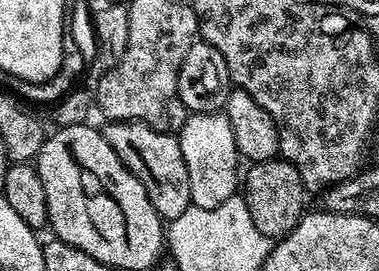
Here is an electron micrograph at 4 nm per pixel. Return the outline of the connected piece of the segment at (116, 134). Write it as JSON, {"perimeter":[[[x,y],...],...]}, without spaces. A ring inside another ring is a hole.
{"perimeter":[[[115,120],[106,123],[104,129],[107,142],[115,154],[127,166],[139,182],[143,182],[143,190],[147,190],[147,198],[151,198],[151,206],[160,214],[162,221],[168,222],[179,218],[183,210],[191,207],[191,182],[187,178],[187,162],[183,162],[181,141],[176,135],[160,132],[137,120]]]}

